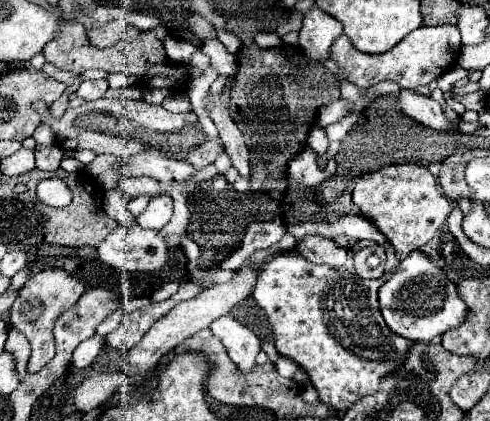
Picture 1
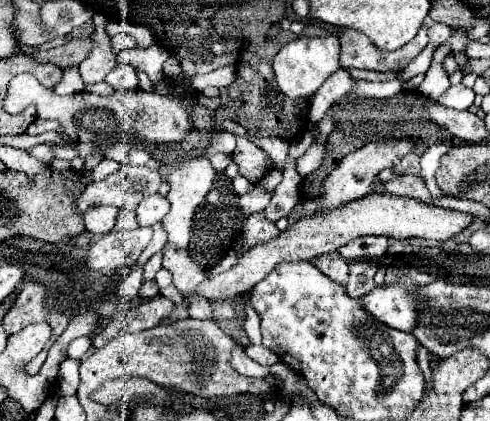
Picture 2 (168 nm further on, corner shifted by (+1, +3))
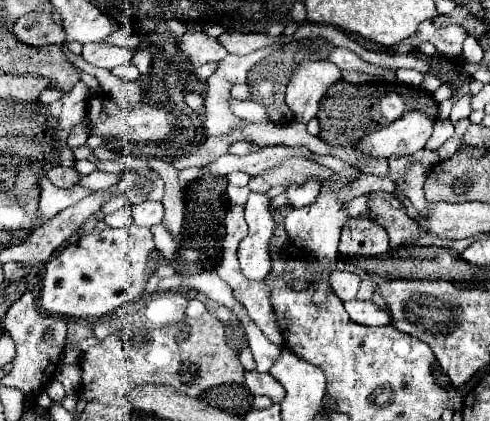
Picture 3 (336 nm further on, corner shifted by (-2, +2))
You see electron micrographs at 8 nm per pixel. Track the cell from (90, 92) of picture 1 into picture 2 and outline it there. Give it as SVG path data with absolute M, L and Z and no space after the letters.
M95 12L94 16L96 32L90 36L90 40L96 46L90 50L88 58L84 58L84 62L80 64L80 74L86 84L104 80L104 76L116 66L116 54L112 48L112 40L105 30L109 20L100 12Z

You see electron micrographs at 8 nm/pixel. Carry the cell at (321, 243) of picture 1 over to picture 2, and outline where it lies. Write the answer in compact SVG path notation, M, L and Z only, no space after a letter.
M320 256L314 264L334 282L346 286L348 284L348 264L342 256Z

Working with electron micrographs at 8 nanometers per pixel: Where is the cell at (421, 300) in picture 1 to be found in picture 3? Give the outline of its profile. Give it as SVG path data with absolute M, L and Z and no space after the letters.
M351 299L345 303L349 317L361 325L391 325L391 313L387 309L377 307L373 301L357 301Z

